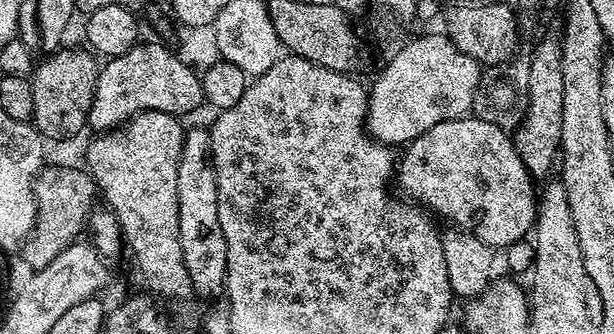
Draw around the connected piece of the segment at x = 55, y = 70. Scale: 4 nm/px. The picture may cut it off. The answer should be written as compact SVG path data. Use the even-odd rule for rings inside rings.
M80 48L50 52L46 61L36 62L31 74L35 95L35 111L31 124L46 142L65 141L68 137L75 136L81 128L86 128L91 103L95 99L99 61L88 48Z

